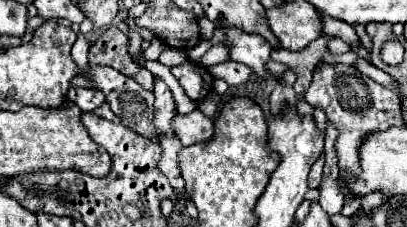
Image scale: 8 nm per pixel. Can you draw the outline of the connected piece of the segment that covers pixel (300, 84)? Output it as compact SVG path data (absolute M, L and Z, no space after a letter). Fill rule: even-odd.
M320 36L318 40L310 42L302 52L290 52L290 50L284 50L284 48L272 50L270 58L290 66L290 70L298 76L296 84L294 84L294 92L296 92L297 110L300 116L313 114L313 107L304 100L304 92L308 90L308 84L312 80L312 72L320 62L352 65L356 61L357 55L349 55L349 58L345 58L345 61L338 61L338 57L334 55L326 55L326 42L330 38L330 36Z

